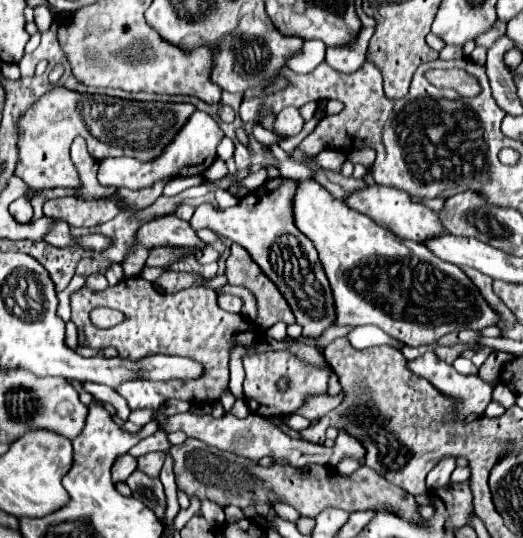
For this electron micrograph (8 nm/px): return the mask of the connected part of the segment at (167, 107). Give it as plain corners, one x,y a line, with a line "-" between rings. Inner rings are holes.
54,88
44,94
20,120
20,162
16,176
36,190
56,186
76,188
80,180
68,154
76,136
82,136
90,150
100,150
100,158
134,156
142,162
148,162
162,152
162,148
174,138
194,110
196,108
192,104
132,102

